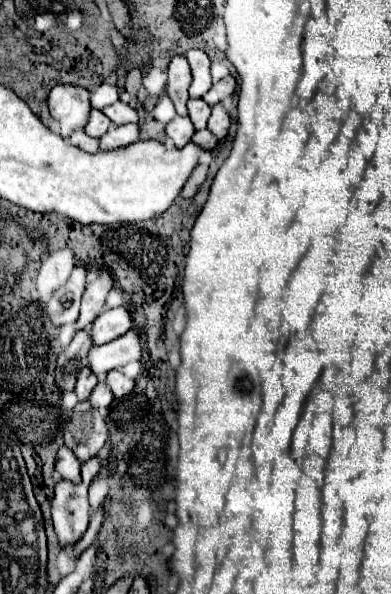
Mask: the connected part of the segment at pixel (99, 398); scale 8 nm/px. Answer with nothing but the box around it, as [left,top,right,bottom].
[89,382,113,410]

